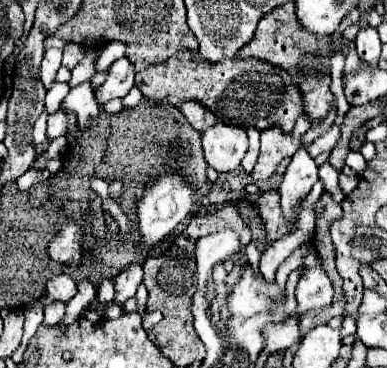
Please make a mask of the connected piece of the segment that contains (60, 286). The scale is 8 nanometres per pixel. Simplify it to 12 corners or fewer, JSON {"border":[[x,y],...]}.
{"border":[[66,274],[54,276],[46,286],[44,306],[68,304],[76,282]]}

